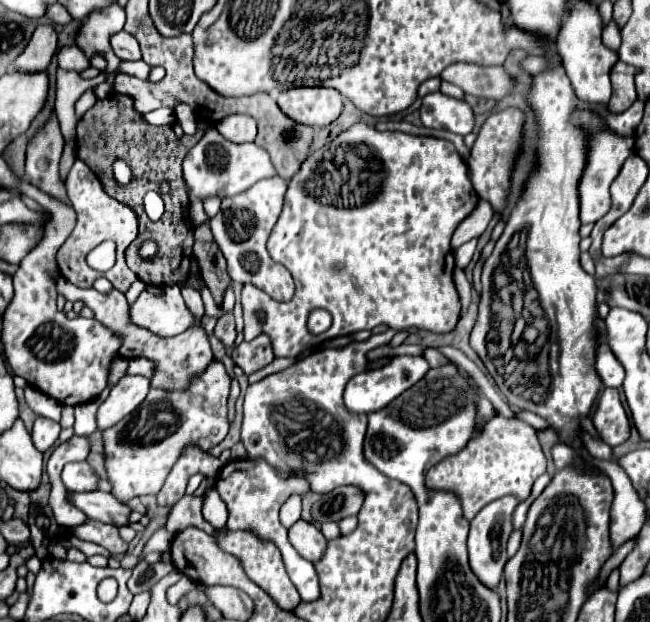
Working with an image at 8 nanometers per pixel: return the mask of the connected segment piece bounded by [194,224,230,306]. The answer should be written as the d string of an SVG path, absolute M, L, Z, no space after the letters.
M208 224L198 226L194 230L194 256L198 260L202 280L208 284L216 304L220 306L224 300L224 292L230 286L230 278L228 278L224 254L220 254L220 248L216 246Z

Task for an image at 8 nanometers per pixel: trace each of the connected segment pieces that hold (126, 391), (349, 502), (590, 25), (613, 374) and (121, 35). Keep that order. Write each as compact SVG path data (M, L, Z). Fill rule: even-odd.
M124 376L112 386L108 398L100 404L96 412L98 430L106 430L130 414L148 394L150 380L144 376Z
M338 486L330 494L324 494L314 506L312 516L316 522L340 522L346 516L358 514L364 504L364 490L358 486Z
M578 2L570 18L562 24L556 38L556 48L564 58L564 70L572 82L572 88L576 96L586 104L608 104L612 94L610 70L616 64L618 54L602 44L600 32L602 32L602 22L598 16L598 8L590 6L588 2Z
M600 319L600 323L596 324L596 332L602 338L602 346L596 354L596 372L602 378L604 386L612 386L612 388L620 388L624 382L624 368L620 366L620 362L616 362L616 356L612 354L612 350L608 348L605 341L606 330L604 321Z
M124 30L112 34L110 46L120 60L140 60L140 48L136 38Z

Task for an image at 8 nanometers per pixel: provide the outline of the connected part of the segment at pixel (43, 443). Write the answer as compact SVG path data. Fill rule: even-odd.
M42 416L36 418L34 428L32 428L32 442L34 442L36 450L46 452L50 446L56 444L58 434L60 434L58 422L52 422L50 418L42 418Z

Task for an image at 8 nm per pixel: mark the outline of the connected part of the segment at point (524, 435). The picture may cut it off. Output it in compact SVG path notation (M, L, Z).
M494 416L478 436L470 438L464 450L460 450L452 458L444 458L444 462L438 462L436 466L432 466L432 470L428 470L426 488L456 494L466 520L472 520L486 504L496 498L516 496L520 502L524 502L530 496L532 484L544 472L546 458L538 444L536 430L526 422Z

